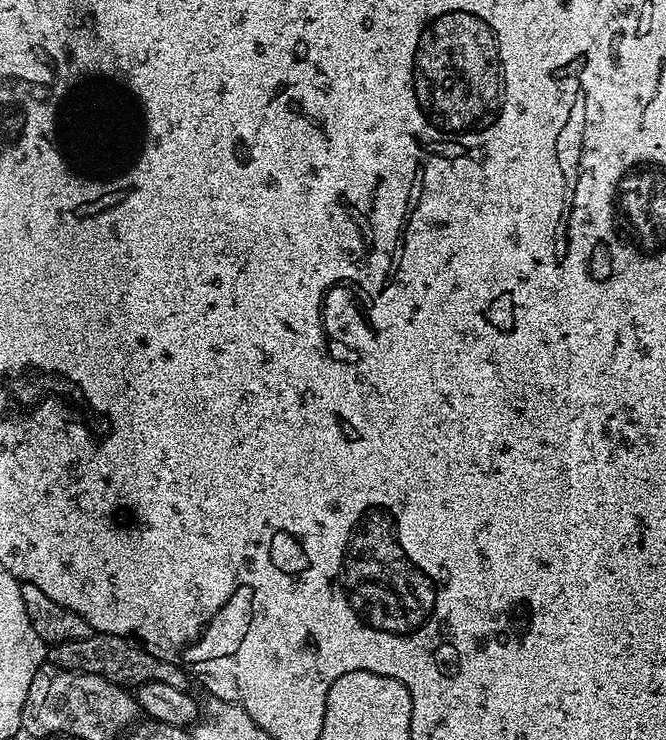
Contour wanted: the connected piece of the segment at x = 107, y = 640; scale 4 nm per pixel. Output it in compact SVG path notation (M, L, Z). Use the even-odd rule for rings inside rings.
M96 632L90 638L82 638L78 642L62 642L51 645L46 652L47 659L57 664L62 670L94 674L98 678L106 678L121 688L135 690L140 685L150 682L162 682L163 685L187 689L190 677L178 664L171 664L154 654L150 654L139 643L126 636L115 636L105 632Z

